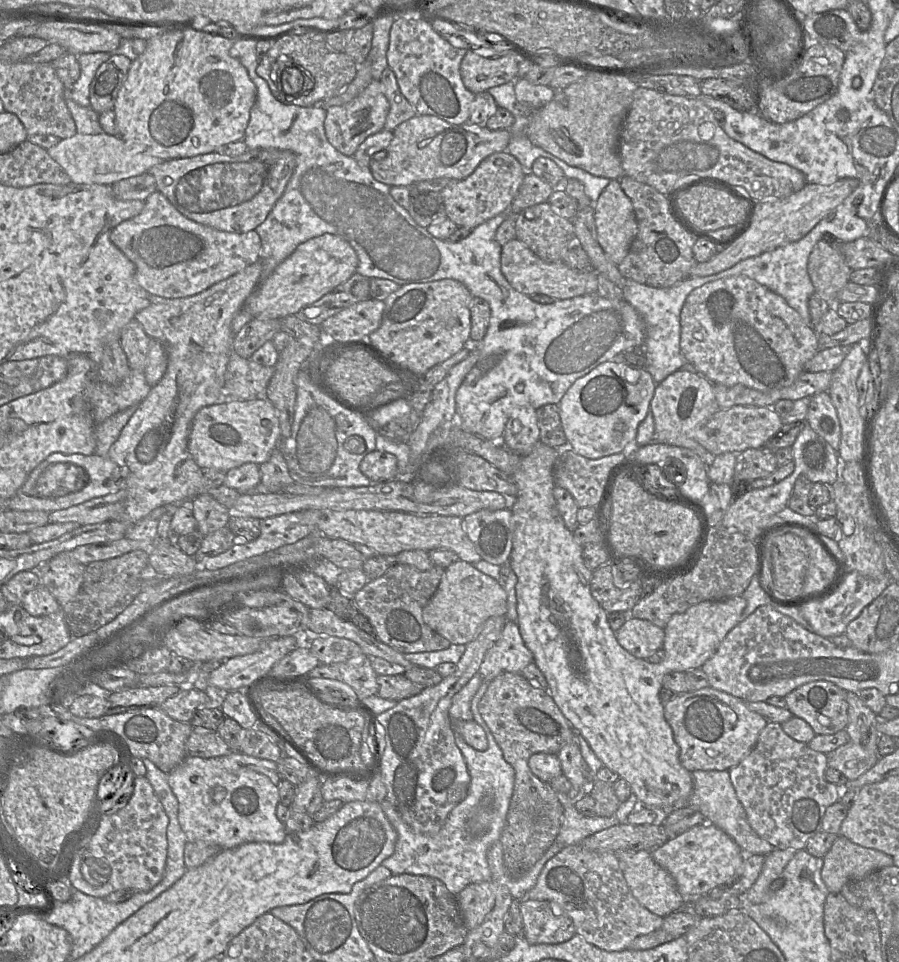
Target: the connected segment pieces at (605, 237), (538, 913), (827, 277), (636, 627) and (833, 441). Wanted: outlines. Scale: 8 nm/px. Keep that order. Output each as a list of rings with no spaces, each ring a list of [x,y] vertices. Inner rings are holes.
[[[611,179],[594,203],[594,219],[603,251],[612,263],[620,264],[637,234],[638,224],[619,179]]]
[[[523,899],[520,911],[522,934],[531,945],[559,944],[576,934],[572,919],[548,901]]]
[[[824,237],[815,244],[808,259],[807,270],[815,292],[824,298],[830,304],[830,307],[837,301],[838,293],[850,281],[850,274],[852,272],[852,269],[846,264],[842,253],[843,243],[847,242],[832,240],[831,237]]]
[[[628,616],[625,623],[615,632],[619,645],[631,655],[648,659],[664,645],[664,629],[653,623]]]
[[[820,392],[810,397],[805,423],[836,449],[836,452],[839,450],[841,425],[828,392]]]

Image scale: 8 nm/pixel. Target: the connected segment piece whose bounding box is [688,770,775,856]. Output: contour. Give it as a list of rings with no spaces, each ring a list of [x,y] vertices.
[[[697,770],[691,773],[694,788],[688,800],[688,806],[701,811],[707,822],[726,832],[739,845],[746,856],[753,854],[766,856],[775,849],[750,826],[746,811],[737,797],[728,770]]]

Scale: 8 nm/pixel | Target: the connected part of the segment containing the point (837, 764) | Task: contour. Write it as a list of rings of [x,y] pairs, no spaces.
[[[851,740],[826,755],[828,767],[840,771],[849,781],[858,779],[879,759],[878,749],[866,749]]]

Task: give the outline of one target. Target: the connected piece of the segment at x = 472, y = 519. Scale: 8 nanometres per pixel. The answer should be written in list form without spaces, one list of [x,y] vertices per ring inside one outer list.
[[[509,508],[480,509],[463,517],[462,521],[482,559],[499,566],[509,560],[513,541],[513,517]]]

